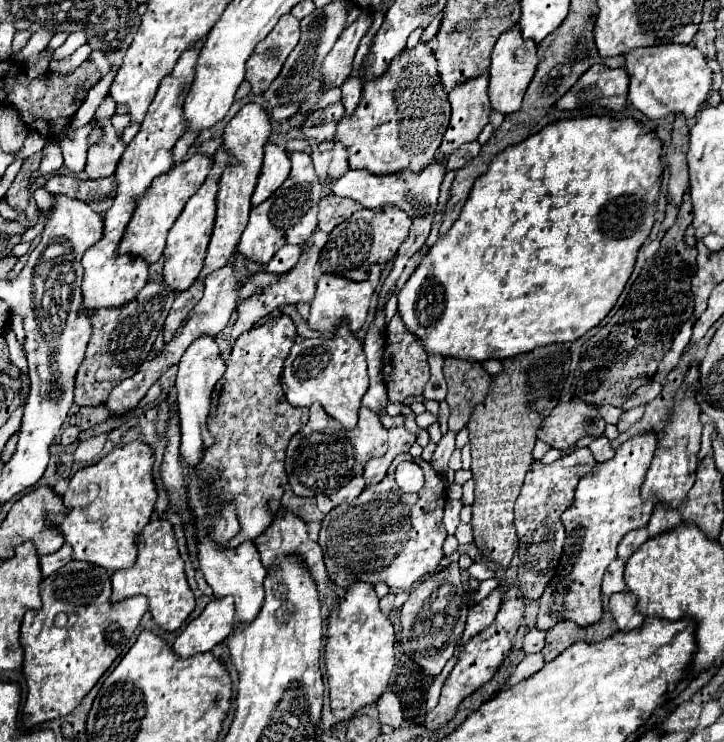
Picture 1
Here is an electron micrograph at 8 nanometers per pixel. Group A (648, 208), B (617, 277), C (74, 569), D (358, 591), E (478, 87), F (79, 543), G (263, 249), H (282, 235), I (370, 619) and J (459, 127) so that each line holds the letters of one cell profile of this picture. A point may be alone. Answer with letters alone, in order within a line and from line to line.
A B
C
D I
E J
F
G H

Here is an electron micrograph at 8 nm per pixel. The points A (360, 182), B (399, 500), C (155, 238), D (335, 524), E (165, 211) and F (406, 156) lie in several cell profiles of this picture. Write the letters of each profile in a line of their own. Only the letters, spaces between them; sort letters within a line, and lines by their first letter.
A
B D
C E
F

